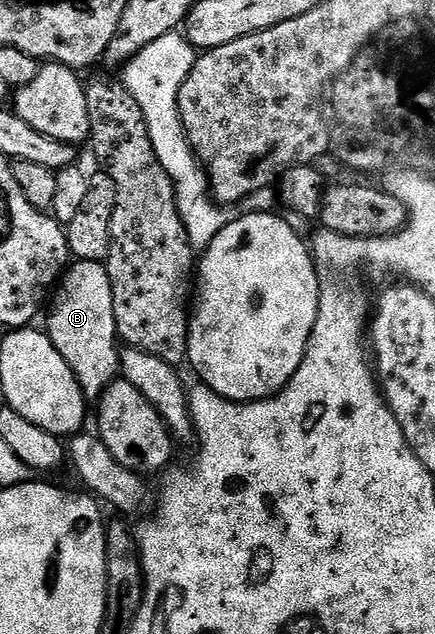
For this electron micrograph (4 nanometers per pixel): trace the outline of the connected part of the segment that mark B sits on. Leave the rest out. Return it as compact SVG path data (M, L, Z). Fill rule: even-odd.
M94 261L73 262L60 276L50 299L50 307L51 303L46 334L54 349L62 353L62 361L66 361L74 377L78 377L78 385L85 399L99 400L100 394L117 378L120 369L121 348L116 347L114 293L110 289L107 266Z

